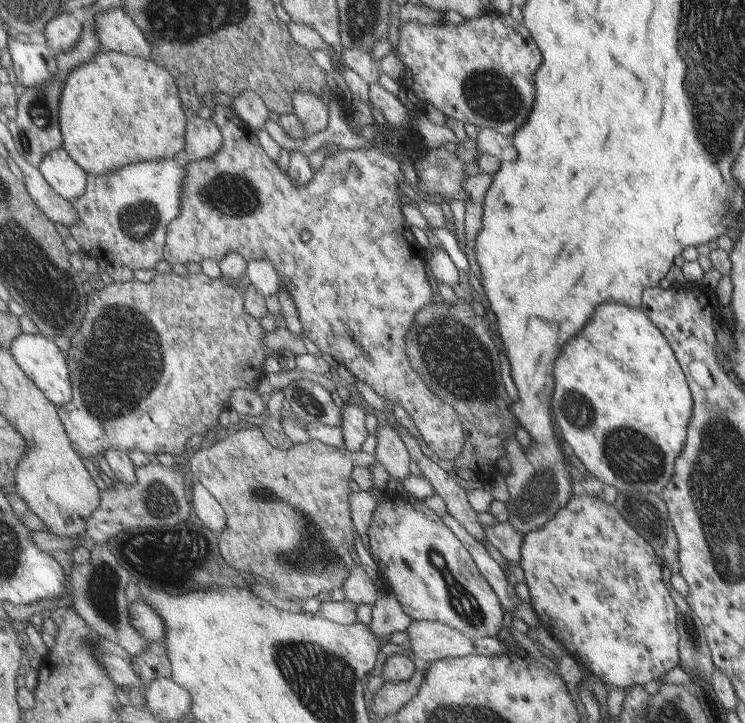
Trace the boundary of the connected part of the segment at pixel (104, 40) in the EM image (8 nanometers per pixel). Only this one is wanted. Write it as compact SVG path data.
M123 4L96 15L95 23L95 33L98 32L98 40L105 50L153 58L144 33Z

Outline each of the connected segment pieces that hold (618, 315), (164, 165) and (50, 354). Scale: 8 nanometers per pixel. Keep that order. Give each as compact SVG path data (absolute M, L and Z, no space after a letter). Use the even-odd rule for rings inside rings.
M605 304L597 312L597 320L585 328L585 336L577 336L553 368L557 368L557 396L553 396L557 424L561 424L561 438L581 462L582 470L619 492L659 496L661 488L670 484L675 456L684 448L691 394L663 334L649 322L645 312Z
M181 154L169 160L147 160L147 162L131 164L118 172L109 172L101 176L88 174L85 194L72 201L75 210L79 212L79 222L70 226L72 237L82 250L94 258L119 262L131 271L153 269L155 264L165 259L168 229L173 220L181 215L183 188L187 184L185 182L187 166L189 161L184 154Z
M23 334L13 342L11 352L15 360L21 364L21 368L29 374L29 378L43 390L43 393L58 408L69 405L74 398L72 377L69 371L69 364L61 352L61 348L53 342L53 338L43 334Z

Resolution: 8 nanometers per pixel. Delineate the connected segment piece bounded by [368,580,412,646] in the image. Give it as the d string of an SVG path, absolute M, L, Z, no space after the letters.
M387 582L378 588L375 604L371 606L371 622L368 630L380 641L381 646L388 642L391 634L405 631L411 624L411 618L403 614L393 592L387 588Z

